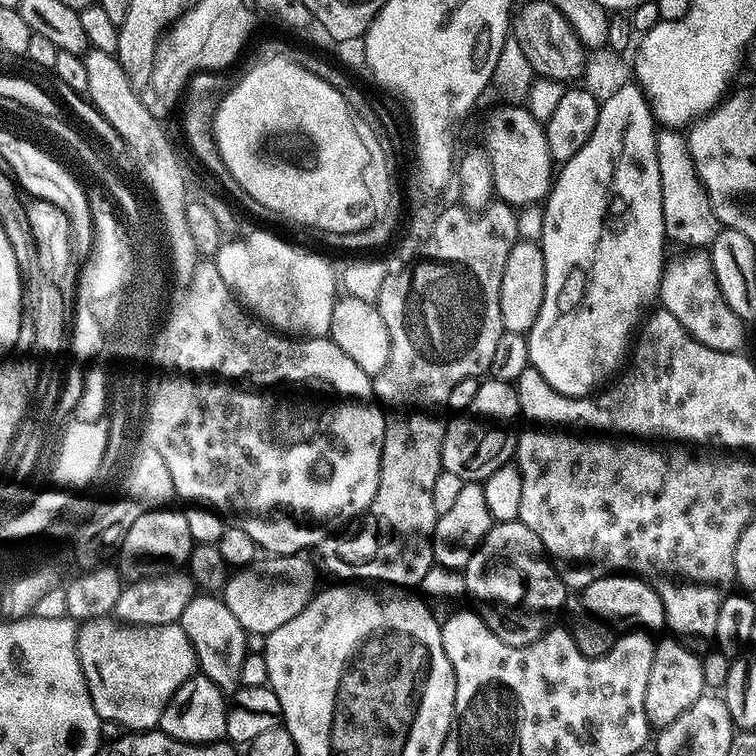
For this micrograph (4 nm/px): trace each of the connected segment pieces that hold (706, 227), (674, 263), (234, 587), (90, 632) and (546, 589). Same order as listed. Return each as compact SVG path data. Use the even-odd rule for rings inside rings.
M667 131L657 133L656 153L659 160L659 178L662 182L662 212L665 235L680 244L702 248L711 243L718 231L718 221L713 214L708 195L696 172L689 153L687 139L683 136L667 136Z
M688 250L685 252L688 252L685 256L680 256L677 260L669 259L667 261L664 277L660 279L659 303L666 311L674 314L678 318L678 322L682 322L682 326L686 326L688 332L696 340L706 346L723 352L743 349L745 321L741 320L738 314L734 314L734 310L730 310L726 298L722 298L722 290L716 281L711 255L704 250Z
M297 554L295 556L277 556L261 559L259 562L229 575L228 585L224 588L222 599L224 605L238 618L238 622L249 634L257 632L260 638L267 638L271 632L278 630L280 626L286 626L292 618L302 614L302 610L310 603L314 593L317 591L316 568L307 560L307 555Z
M112 618L85 621L79 625L76 634L76 653L88 683L94 710L100 715L101 721L108 723L109 720L112 724L121 724L124 730L132 732L155 729L170 698L198 672L194 646L190 646L190 638L186 638L179 623L164 624L161 628L129 630Z
M519 518L493 523L462 575L467 595L476 599L475 611L480 613L490 630L499 633L505 631L511 612L520 612L522 627L543 629L549 623L547 620L559 608L561 611L565 607L570 595L553 561L546 555L538 534Z

